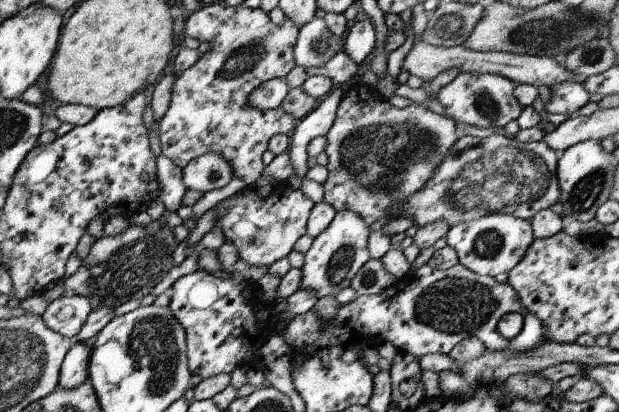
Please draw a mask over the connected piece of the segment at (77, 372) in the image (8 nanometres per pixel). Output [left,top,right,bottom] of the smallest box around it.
[57,341,92,389]

